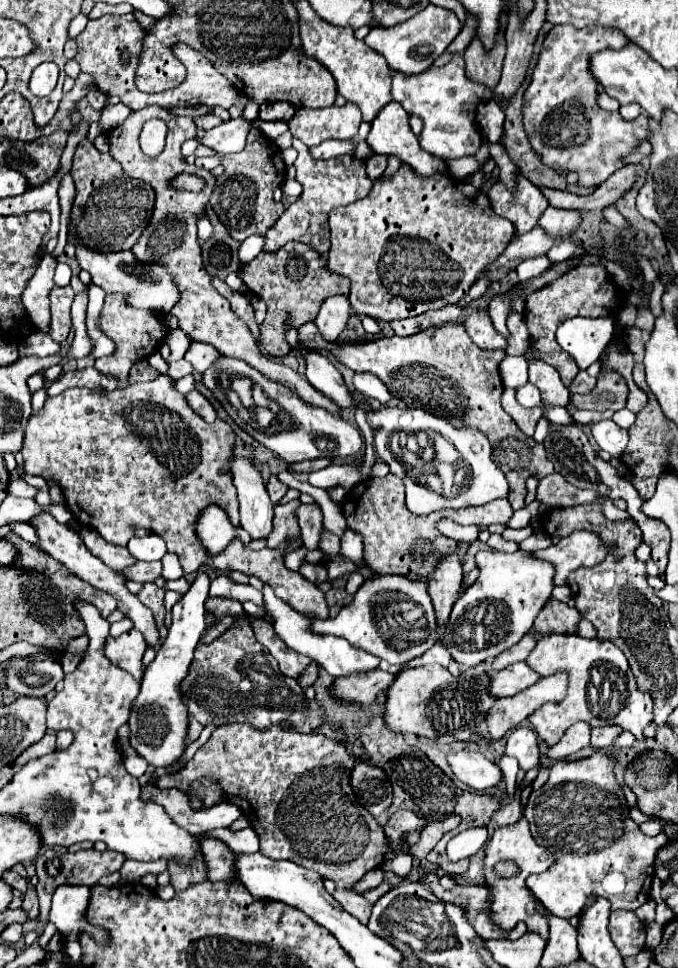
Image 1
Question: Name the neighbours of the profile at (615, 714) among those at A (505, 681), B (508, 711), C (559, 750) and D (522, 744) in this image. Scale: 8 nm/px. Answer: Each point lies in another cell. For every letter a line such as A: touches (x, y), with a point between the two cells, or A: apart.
A: touches (533, 669)
B: touches (554, 701)
C: touches (569, 728)
D: touches (535, 731)

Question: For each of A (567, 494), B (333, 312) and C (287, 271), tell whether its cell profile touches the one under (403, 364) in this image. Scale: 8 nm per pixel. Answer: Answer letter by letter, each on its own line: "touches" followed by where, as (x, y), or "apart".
A: touches (546, 476)
B: touches (322, 333)
C: touches (305, 322)

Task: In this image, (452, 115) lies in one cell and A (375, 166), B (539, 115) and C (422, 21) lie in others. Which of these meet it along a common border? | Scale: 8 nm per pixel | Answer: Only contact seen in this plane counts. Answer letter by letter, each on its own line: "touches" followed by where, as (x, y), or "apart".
A: apart
B: apart
C: touches (412, 73)

